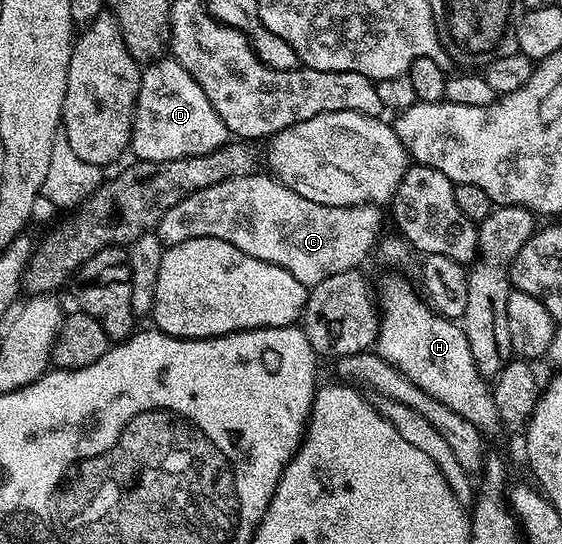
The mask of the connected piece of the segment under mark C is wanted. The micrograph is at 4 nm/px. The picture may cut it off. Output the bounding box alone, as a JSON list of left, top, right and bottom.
[154,174,385,286]

